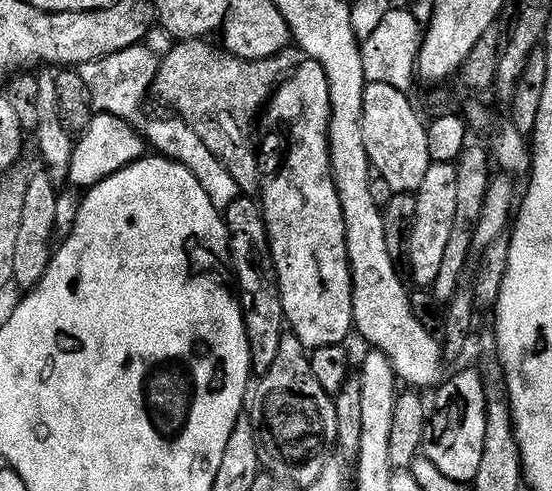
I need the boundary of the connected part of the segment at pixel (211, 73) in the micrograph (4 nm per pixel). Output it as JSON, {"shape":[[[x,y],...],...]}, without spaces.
{"shape":[[[205,38],[175,42],[175,47],[161,56],[152,91],[208,145],[220,165],[232,173],[239,192],[254,197],[261,192],[264,182],[264,174],[258,168],[258,151],[254,148],[254,122],[260,119],[282,82],[301,65],[302,49],[291,45],[272,57],[241,59],[225,49],[217,51],[208,42]]]}

